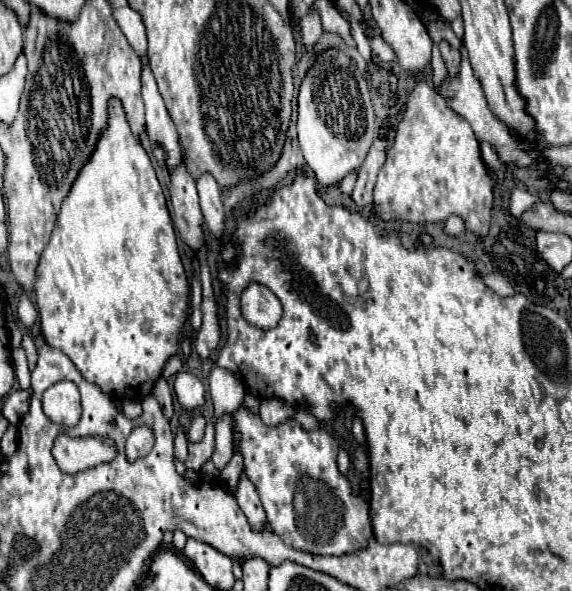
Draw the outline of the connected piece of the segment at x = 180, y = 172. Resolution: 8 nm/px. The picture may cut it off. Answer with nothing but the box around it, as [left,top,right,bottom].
[169,163,203,251]

